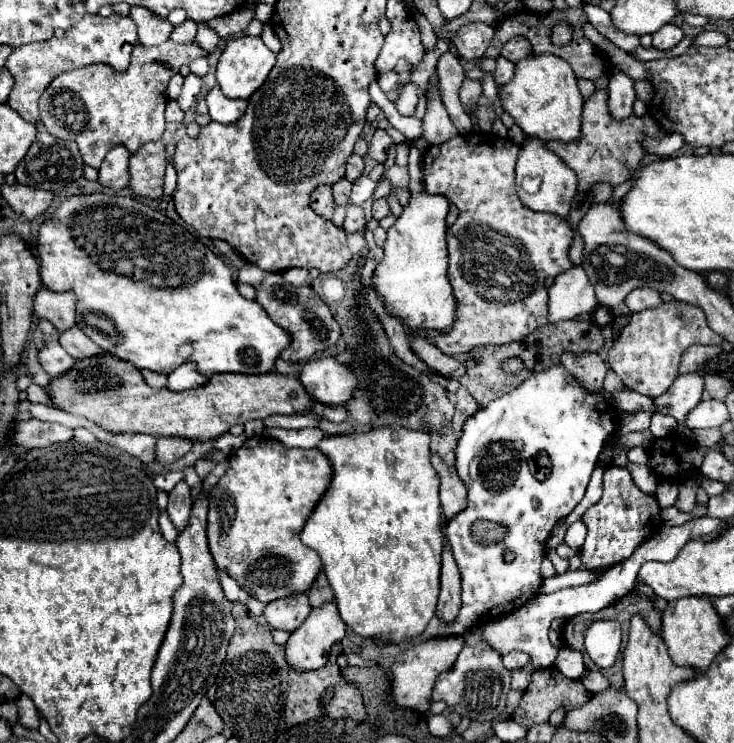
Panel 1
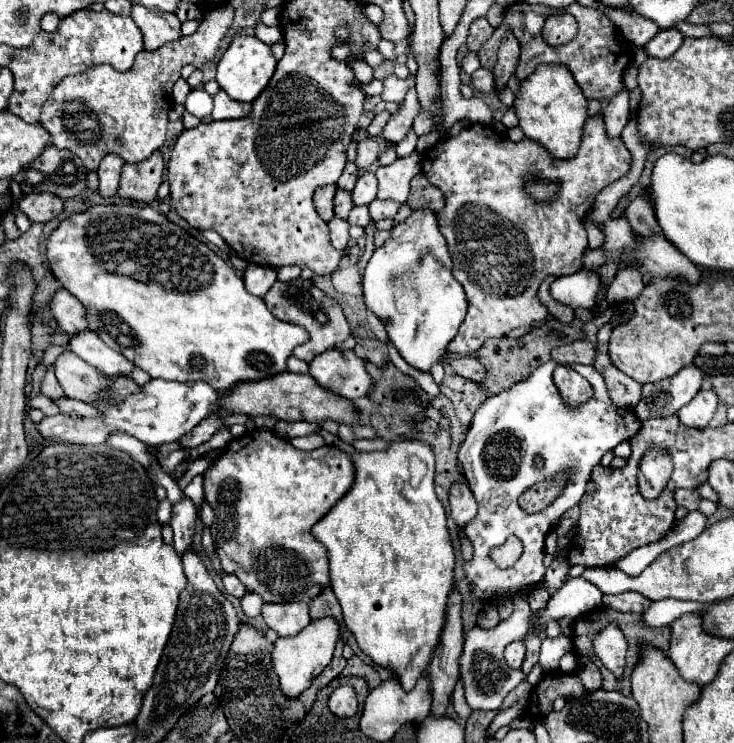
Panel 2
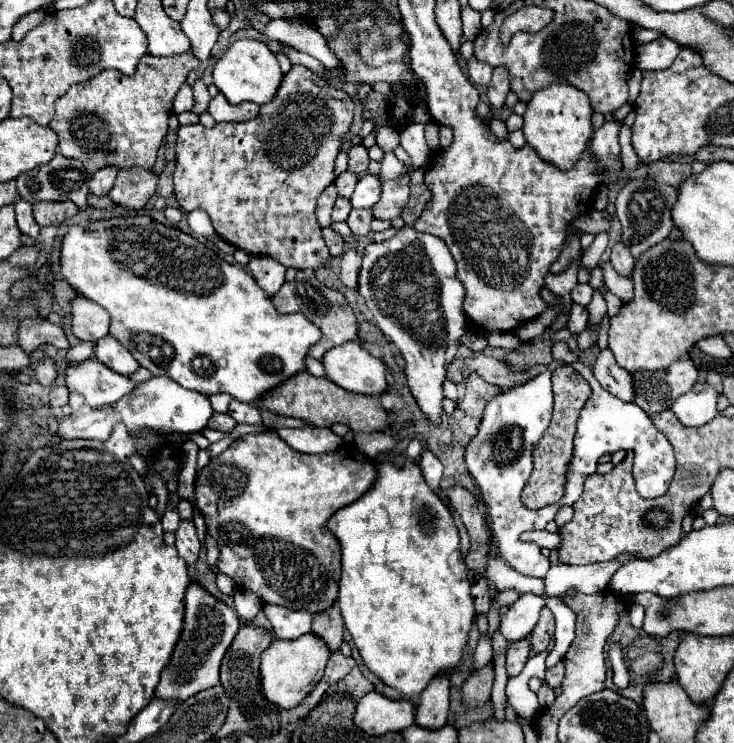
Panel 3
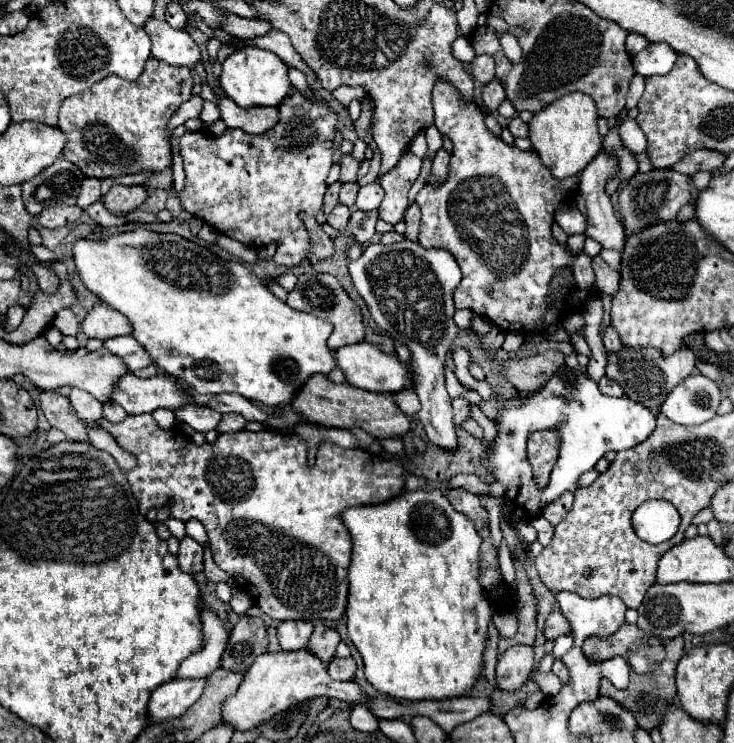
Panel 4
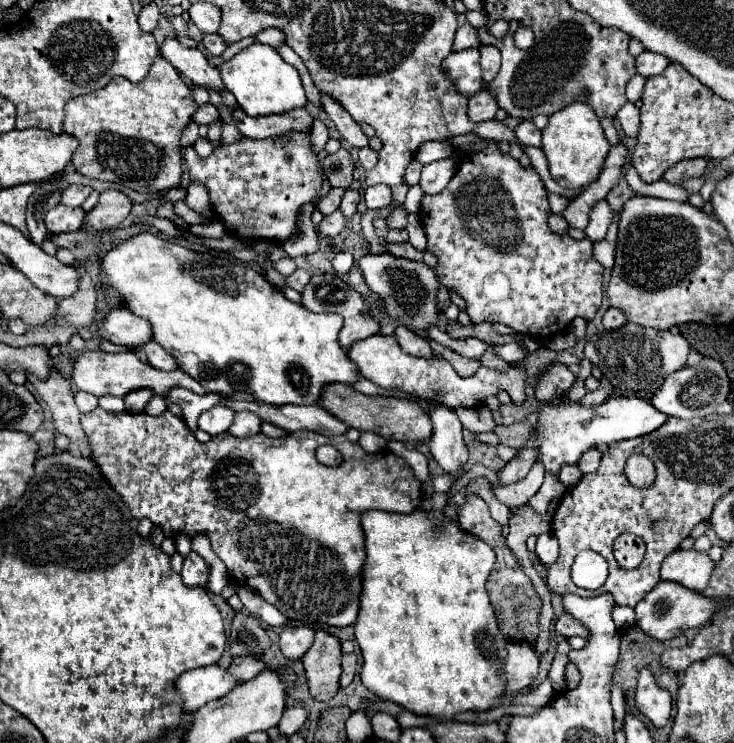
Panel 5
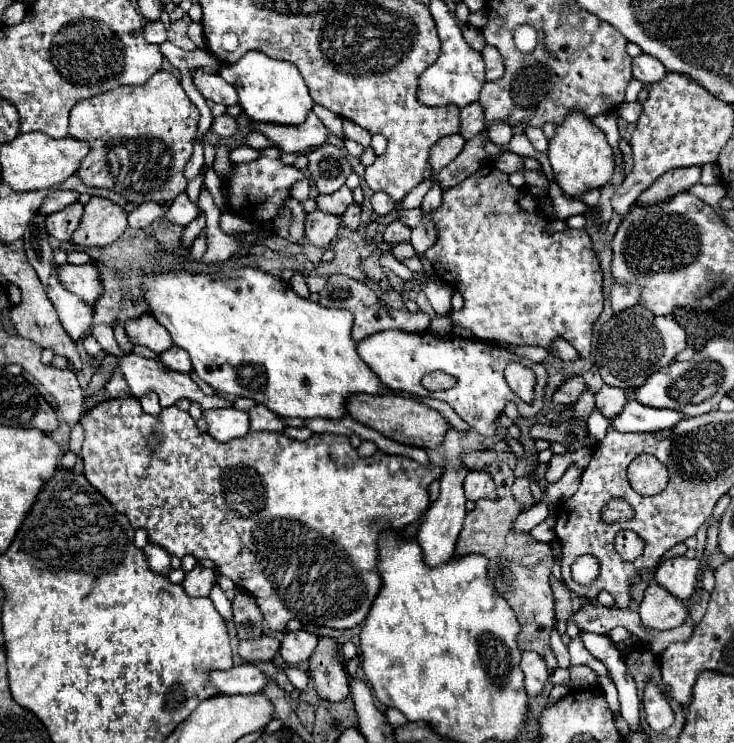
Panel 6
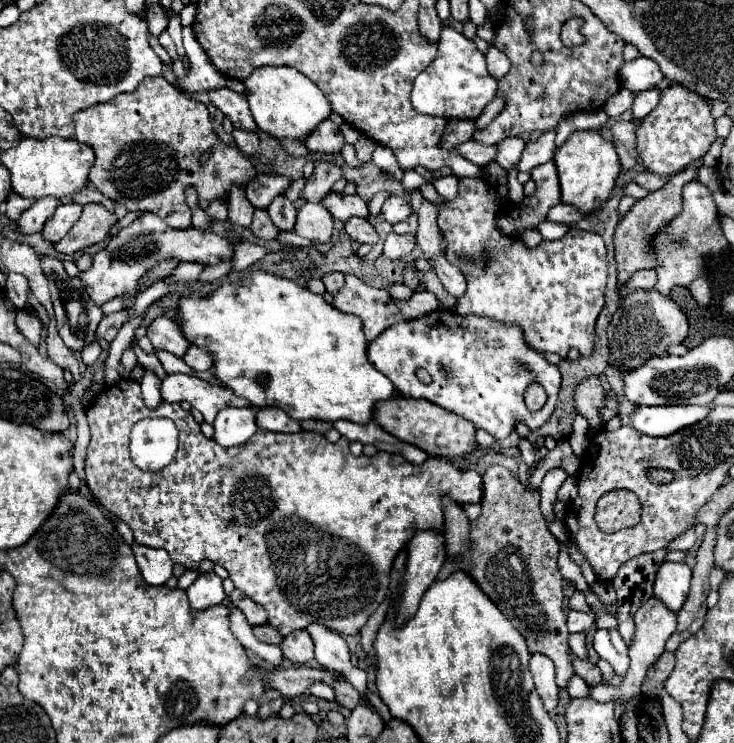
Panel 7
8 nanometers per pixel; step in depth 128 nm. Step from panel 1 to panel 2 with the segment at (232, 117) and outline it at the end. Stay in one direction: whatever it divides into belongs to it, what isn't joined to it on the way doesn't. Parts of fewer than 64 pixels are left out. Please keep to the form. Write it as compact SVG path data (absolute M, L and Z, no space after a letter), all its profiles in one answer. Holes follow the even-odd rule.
M222 90L212 98L214 100L214 108L212 108L212 118L214 120L232 120L232 118L244 118L250 114L252 104L248 102L236 102L230 100L228 94L224 94Z

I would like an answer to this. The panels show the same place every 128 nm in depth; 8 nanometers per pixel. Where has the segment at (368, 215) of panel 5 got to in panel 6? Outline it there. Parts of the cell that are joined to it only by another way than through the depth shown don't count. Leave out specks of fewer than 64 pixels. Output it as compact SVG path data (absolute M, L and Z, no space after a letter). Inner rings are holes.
M416 208L416 210L404 210L404 212L400 214L400 220L402 220L404 224L408 224L410 228L414 228L414 226L422 220L422 210L420 210L420 208Z

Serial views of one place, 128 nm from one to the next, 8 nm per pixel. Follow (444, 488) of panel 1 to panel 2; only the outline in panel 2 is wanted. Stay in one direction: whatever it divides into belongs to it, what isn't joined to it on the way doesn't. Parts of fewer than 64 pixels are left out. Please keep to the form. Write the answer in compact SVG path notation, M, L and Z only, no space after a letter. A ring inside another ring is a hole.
M454 482L450 488L450 516L456 524L466 524L468 520L472 520L476 516L478 504L472 496L472 492L468 490L466 482Z

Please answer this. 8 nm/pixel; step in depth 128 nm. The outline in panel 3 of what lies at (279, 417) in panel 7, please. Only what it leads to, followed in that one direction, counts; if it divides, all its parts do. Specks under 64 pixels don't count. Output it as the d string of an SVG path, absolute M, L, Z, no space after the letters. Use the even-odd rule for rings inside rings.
M214 412L206 428L220 430L220 432L230 432L234 426L236 426L236 422L234 422L234 418L230 414L218 414L218 412Z

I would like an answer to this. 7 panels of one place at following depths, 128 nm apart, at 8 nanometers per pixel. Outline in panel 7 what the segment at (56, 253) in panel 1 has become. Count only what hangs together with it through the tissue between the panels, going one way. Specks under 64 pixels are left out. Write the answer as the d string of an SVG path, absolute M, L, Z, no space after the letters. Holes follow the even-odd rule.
M256 270L252 272L242 284L228 284L228 288L218 288L206 296L200 296L200 292L190 292L190 294L184 294L180 296L178 300L178 306L176 306L176 312L178 312L178 318L176 318L176 324L180 326L180 332L184 334L184 338L208 352L214 360L212 364L212 372L214 376L222 382L222 386L230 388L236 396L242 396L246 398L252 406L260 408L260 406L276 406L284 412L288 412L290 418L294 420L326 420L326 422L336 422L336 420L350 420L350 422L370 422L372 420L372 410L374 410L374 402L378 400L386 400L394 394L394 386L388 378L382 376L382 372L378 372L366 358L366 346L368 346L368 340L364 338L362 334L362 324L360 324L360 318L354 316L354 314L344 314L340 312L338 308L334 308L332 304L328 304L320 294L312 294L310 290L306 290L304 286L292 282L292 280L286 280L286 278L280 278L276 274L270 274L270 272L264 272L264 270Z

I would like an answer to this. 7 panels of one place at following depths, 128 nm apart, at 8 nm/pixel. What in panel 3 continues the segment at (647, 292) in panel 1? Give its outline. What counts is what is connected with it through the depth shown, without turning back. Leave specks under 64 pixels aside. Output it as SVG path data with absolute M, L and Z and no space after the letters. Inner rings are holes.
M614 244L612 248L612 256L610 256L610 264L616 268L616 272L620 276L626 276L630 278L632 276L632 270L634 270L634 258L632 254L628 254L628 250L624 248L624 244Z

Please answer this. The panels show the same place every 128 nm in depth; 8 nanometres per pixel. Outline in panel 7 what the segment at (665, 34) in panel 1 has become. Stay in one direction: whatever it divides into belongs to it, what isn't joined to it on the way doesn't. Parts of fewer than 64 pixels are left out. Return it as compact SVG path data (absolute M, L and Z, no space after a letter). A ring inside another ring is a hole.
M640 56L624 64L624 68L620 70L620 80L622 80L622 86L626 86L628 90L640 92L640 90L650 90L656 84L660 84L664 80L664 74L654 60Z

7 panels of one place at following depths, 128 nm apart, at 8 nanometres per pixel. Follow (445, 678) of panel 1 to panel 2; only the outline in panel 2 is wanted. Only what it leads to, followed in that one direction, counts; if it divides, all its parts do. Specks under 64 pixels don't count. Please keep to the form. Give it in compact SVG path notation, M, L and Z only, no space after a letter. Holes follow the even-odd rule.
M516 596L514 600L514 612L508 620L502 620L496 628L484 630L480 626L474 626L472 630L466 632L464 638L464 648L458 660L458 668L460 668L460 680L464 682L464 692L466 692L466 702L470 708L476 710L498 710L502 700L506 698L506 694L516 688L516 684L520 684L524 680L520 670L512 670L508 668L502 652L504 648L514 642L514 640L522 640L524 634L528 632L528 620L530 620L530 606L526 602L524 596Z

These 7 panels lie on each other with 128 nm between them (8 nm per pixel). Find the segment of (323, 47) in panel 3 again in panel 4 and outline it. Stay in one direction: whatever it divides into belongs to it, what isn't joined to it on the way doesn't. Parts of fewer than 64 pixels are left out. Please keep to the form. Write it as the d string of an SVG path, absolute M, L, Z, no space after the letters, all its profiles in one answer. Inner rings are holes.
M228 14L226 22L224 22L224 32L234 34L236 38L242 38L242 40L254 40L254 38L260 38L260 36L266 36L268 32L272 32L272 24L268 20L260 20L260 18L246 20L236 14Z

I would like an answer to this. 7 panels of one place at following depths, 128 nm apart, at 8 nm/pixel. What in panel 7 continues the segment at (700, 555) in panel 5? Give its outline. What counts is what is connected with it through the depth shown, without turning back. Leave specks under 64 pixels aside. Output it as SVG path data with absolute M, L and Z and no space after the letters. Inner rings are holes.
M664 562L658 568L654 596L660 598L672 612L678 612L686 602L692 570L686 562Z

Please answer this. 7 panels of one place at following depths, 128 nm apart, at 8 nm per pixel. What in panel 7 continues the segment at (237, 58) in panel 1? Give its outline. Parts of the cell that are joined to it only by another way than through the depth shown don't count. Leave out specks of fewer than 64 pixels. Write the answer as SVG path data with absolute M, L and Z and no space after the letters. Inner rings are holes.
M290 66L256 68L244 80L244 94L248 98L248 104L258 128L276 138L294 138L302 142L332 112L320 88L316 88L312 80L308 80L296 68L290 68Z

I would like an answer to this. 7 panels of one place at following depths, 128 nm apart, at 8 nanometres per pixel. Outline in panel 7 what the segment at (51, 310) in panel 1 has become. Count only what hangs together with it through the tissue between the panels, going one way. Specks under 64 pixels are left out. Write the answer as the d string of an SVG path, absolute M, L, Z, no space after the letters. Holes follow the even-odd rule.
M156 318L148 328L146 328L146 336L152 340L152 346L156 350L166 350L170 354L176 356L184 356L184 352L188 350L188 340L184 340L184 336L180 336L180 332L176 332L176 324L172 324L170 318Z

